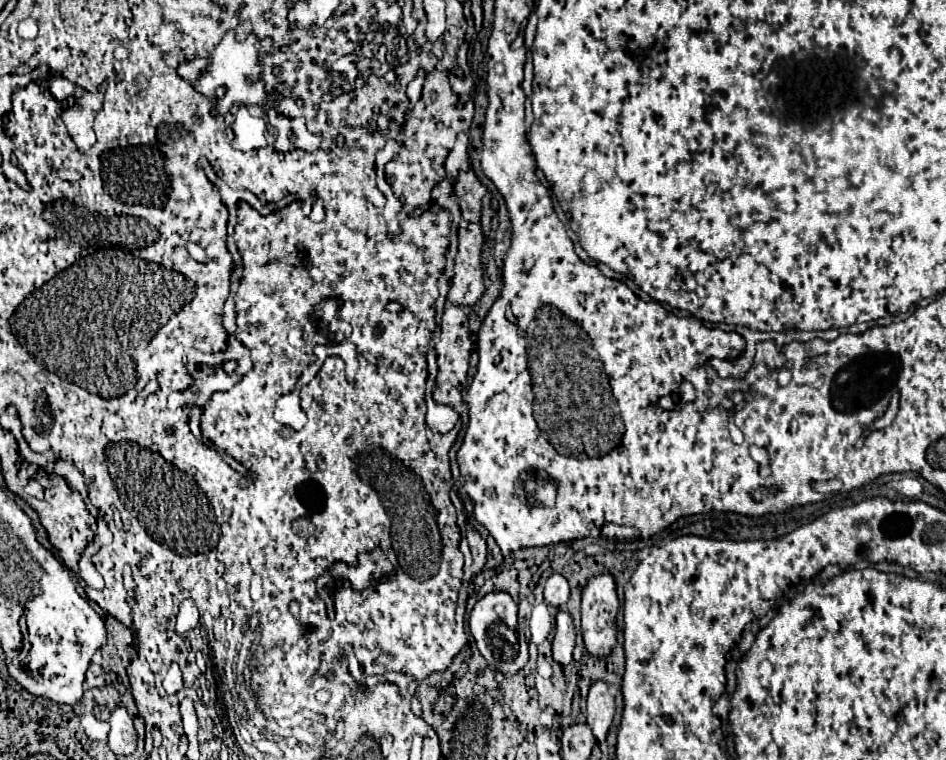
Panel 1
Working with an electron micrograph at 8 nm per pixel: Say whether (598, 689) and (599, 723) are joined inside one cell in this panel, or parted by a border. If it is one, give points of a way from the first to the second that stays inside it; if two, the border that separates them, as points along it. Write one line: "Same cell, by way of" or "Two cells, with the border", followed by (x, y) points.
Same cell, by way of (596, 706)

